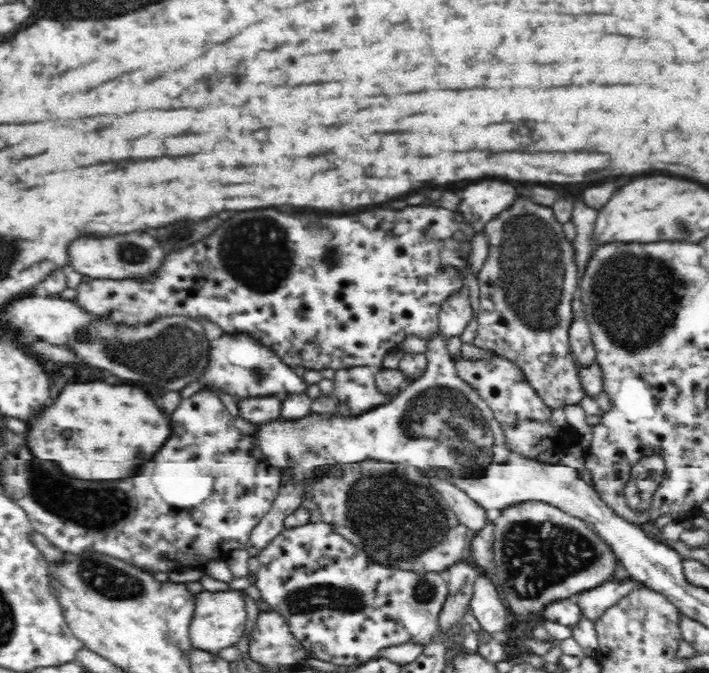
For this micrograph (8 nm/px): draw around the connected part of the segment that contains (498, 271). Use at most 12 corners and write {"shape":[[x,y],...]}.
{"shape":[[529,196],[485,224],[471,344],[550,410],[587,395],[573,243]]}

